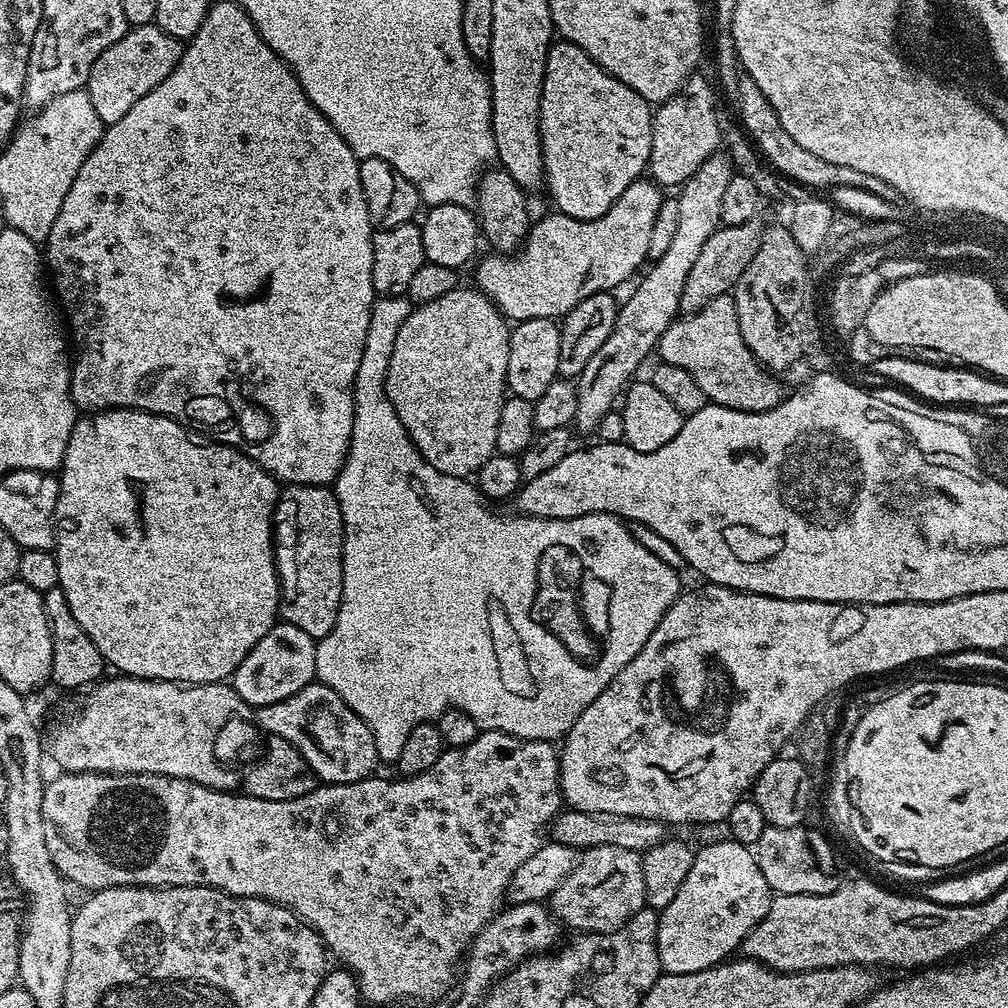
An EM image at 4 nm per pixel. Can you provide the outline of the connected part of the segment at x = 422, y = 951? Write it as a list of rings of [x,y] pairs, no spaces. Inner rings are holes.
[[[481,731],[479,736],[461,748],[448,748],[426,770],[417,776],[407,778],[395,778],[396,780],[383,780],[380,774],[373,774],[366,780],[350,782],[349,784],[326,784],[321,783],[310,794],[302,794],[302,798],[290,798],[289,800],[267,800],[266,798],[254,798],[247,794],[237,794],[232,790],[221,790],[219,788],[207,788],[198,782],[190,782],[182,778],[170,778],[169,776],[159,776],[158,774],[126,774],[125,776],[111,776],[108,772],[64,772],[57,780],[49,779],[44,785],[44,797],[42,798],[42,826],[46,826],[46,846],[50,846],[50,858],[54,866],[59,870],[69,885],[77,884],[80,888],[88,888],[89,893],[101,892],[104,888],[117,888],[118,886],[138,886],[139,888],[173,888],[174,886],[206,886],[207,888],[217,888],[223,892],[230,893],[231,896],[245,896],[246,898],[262,898],[275,904],[281,904],[284,908],[289,908],[295,912],[301,920],[305,920],[320,939],[324,942],[324,947],[329,953],[337,956],[339,963],[356,976],[356,981],[360,984],[360,995],[365,1001],[372,1004],[396,1004],[399,1000],[421,1000],[422,1003],[431,1005],[433,1002],[444,999],[444,995],[453,987],[457,979],[456,963],[461,963],[462,957],[472,946],[472,940],[481,930],[492,921],[506,900],[506,893],[510,882],[514,878],[514,870],[526,862],[532,854],[537,852],[540,845],[545,843],[544,827],[551,825],[559,817],[562,811],[562,793],[560,790],[560,752],[557,745],[550,740],[527,740],[511,736],[505,732]]]

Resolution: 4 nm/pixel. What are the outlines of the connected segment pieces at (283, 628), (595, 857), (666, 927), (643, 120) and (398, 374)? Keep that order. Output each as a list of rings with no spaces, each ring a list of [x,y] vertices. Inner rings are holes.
[[[277,622],[257,642],[254,650],[242,658],[238,670],[230,678],[232,688],[253,709],[282,702],[316,680],[316,646],[317,641],[312,640],[310,634],[302,634],[293,624]]]
[[[594,846],[577,859],[574,870],[566,874],[566,882],[554,890],[550,898],[553,916],[563,925],[577,928],[577,933],[613,932],[624,927],[625,922],[634,918],[645,907],[646,878],[642,878],[642,856],[634,850],[622,850],[622,846]]]
[[[731,838],[723,839],[693,855],[690,874],[686,874],[674,902],[659,913],[656,945],[664,972],[694,974],[723,964],[743,945],[750,930],[768,916],[774,893],[758,870],[755,851]]]
[[[560,38],[548,49],[546,74],[540,95],[540,141],[544,151],[546,192],[556,203],[555,211],[575,220],[593,220],[610,206],[630,186],[630,182],[645,175],[650,158],[653,105],[643,100],[630,86],[600,68],[590,54]]]
[[[457,286],[450,294],[413,307],[402,322],[390,370],[386,370],[386,394],[414,446],[434,470],[451,476],[471,477],[496,452],[498,414],[506,399],[506,362],[510,358],[510,324],[484,293],[475,287]]]

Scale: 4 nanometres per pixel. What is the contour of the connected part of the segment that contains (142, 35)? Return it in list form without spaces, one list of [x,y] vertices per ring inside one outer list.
[[[154,22],[151,24],[138,24],[129,27],[114,46],[102,50],[98,54],[98,62],[90,70],[90,78],[86,85],[86,91],[90,102],[94,102],[94,111],[104,125],[110,125],[118,122],[118,118],[123,118],[158,82],[163,82],[178,66],[178,62],[184,53],[184,44],[175,40],[166,30],[162,30]]]

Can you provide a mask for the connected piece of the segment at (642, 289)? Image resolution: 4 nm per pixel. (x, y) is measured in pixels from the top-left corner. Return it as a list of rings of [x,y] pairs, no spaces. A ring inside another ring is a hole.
[[[717,154],[702,162],[702,166],[698,166],[698,170],[679,189],[680,193],[675,197],[678,202],[678,231],[670,247],[662,258],[651,261],[648,276],[641,275],[640,285],[629,294],[625,304],[623,301],[619,305],[610,338],[598,346],[594,358],[586,362],[586,370],[582,370],[575,381],[578,410],[574,428],[577,433],[595,433],[598,422],[602,422],[604,415],[617,407],[618,401],[633,383],[632,375],[643,366],[644,359],[657,351],[664,331],[681,315],[680,303],[686,278],[690,278],[690,270],[702,246],[706,246],[706,238],[721,227],[722,194],[733,174],[731,159]]]

